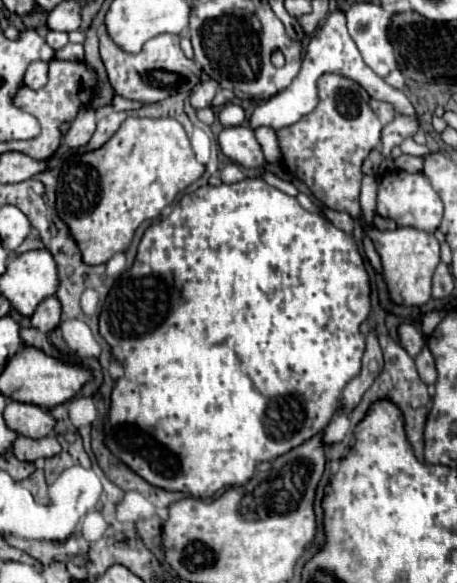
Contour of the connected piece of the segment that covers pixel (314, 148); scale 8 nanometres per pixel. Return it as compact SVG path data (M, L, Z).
M324 74L318 78L316 108L300 118L300 122L276 130L282 162L286 162L292 176L302 180L322 204L338 212L348 212L352 218L362 218L358 202L362 162L380 144L380 130L392 118L392 106L376 102L372 108L370 96L354 80L340 74Z

